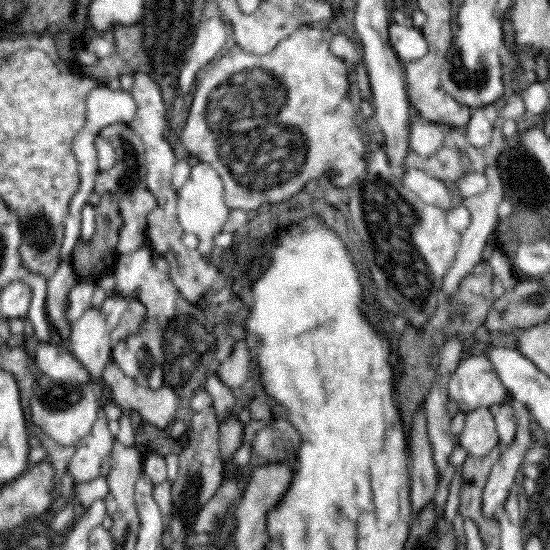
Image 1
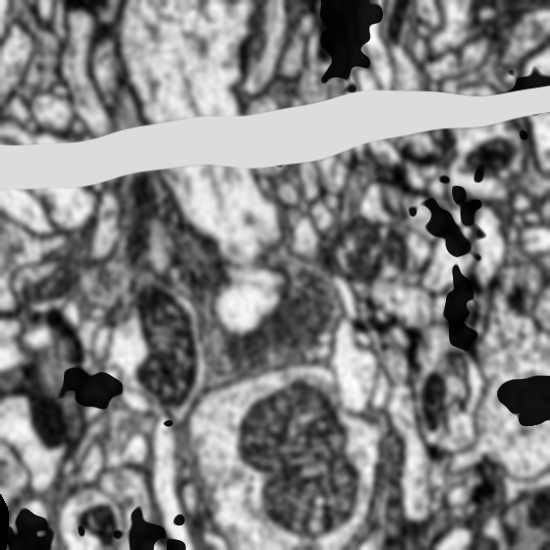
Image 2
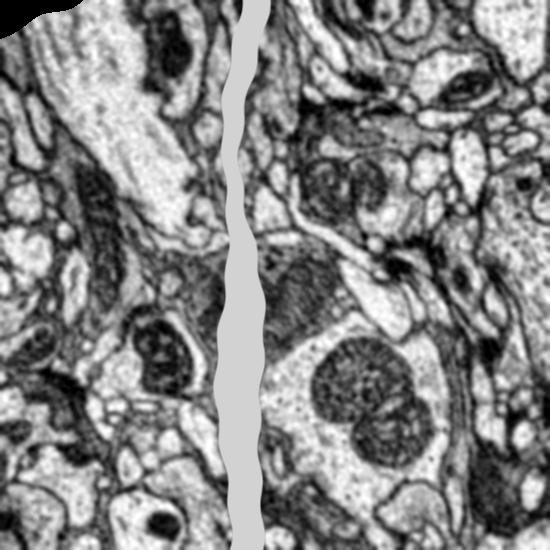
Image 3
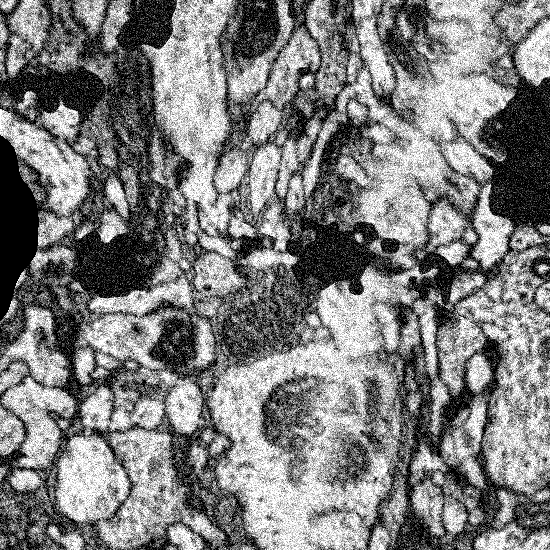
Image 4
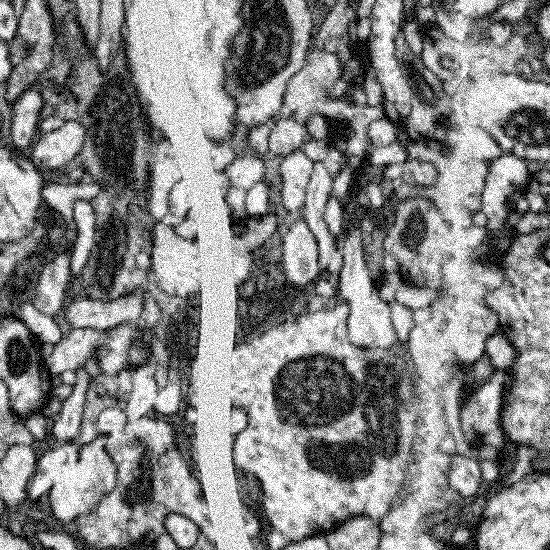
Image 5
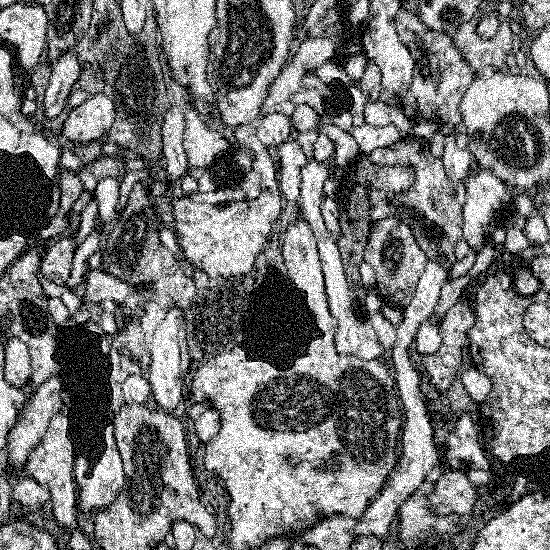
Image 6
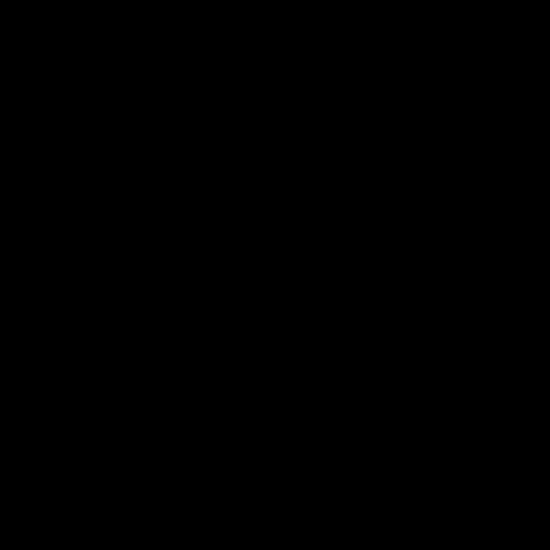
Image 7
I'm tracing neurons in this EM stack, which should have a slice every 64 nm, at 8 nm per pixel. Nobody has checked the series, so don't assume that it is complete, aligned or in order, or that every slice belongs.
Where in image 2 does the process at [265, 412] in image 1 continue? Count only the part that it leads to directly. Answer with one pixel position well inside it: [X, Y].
[288, 195]

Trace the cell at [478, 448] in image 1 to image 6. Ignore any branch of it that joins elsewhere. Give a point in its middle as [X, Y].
[97, 116]

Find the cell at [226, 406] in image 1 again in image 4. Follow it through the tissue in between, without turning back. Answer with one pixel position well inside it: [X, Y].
[295, 199]

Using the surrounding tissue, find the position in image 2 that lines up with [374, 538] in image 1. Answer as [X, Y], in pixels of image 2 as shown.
[159, 35]

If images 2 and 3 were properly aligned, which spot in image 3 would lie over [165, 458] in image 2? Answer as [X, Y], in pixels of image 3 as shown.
[207, 444]

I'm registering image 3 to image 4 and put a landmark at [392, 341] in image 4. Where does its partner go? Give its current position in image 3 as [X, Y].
[416, 303]

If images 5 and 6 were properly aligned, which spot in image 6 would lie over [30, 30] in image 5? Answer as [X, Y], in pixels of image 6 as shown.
[66, 3]

